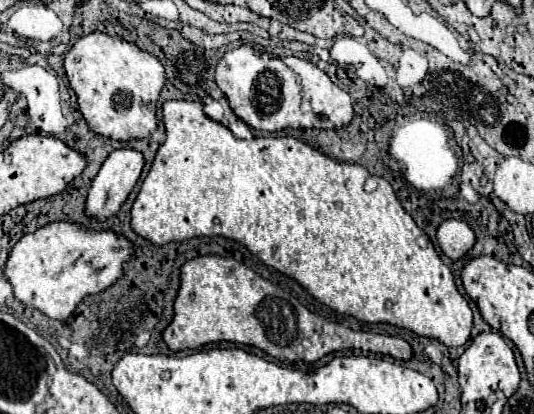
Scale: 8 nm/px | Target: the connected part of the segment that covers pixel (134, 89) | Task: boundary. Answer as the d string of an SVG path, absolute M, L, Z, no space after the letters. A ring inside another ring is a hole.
M92 32L70 48L64 58L64 68L78 96L78 108L92 132L128 142L150 138L156 130L156 100L166 82L164 66L158 58L142 52L132 42Z

